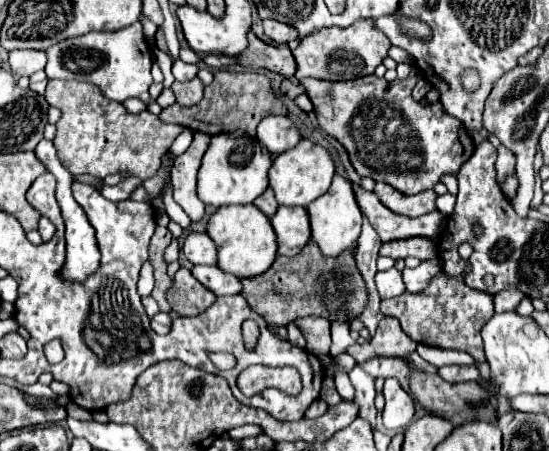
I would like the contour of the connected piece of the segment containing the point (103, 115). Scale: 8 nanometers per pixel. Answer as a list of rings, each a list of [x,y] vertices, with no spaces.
[[[48,81],[46,101],[62,111],[62,119],[56,123],[58,133],[54,145],[62,165],[72,175],[94,175],[104,179],[106,175],[122,173],[124,177],[138,177],[142,181],[150,179],[158,173],[162,155],[184,131],[184,127],[162,123],[160,117],[150,111],[132,115],[122,103],[106,99],[98,87],[82,81]]]

